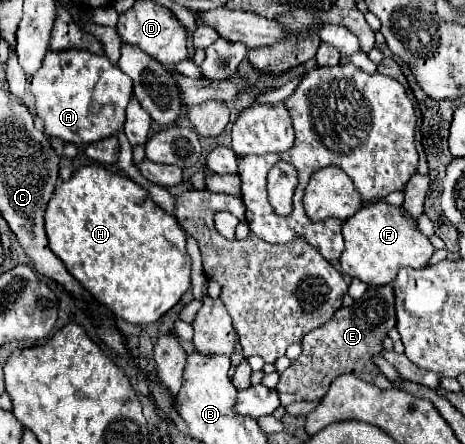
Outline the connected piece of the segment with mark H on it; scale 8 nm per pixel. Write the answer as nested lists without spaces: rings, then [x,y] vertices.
[[[101,164],[81,166],[67,182],[61,182],[45,210],[49,248],[65,264],[69,274],[117,318],[145,326],[169,312],[191,286],[191,260],[185,250],[185,232],[179,222],[163,212],[143,186],[113,174]]]

